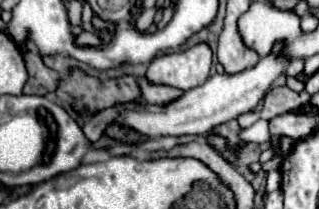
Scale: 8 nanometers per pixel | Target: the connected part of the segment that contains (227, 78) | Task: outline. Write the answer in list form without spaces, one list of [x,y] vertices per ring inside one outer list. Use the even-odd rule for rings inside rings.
[[[277,41],[271,49],[269,55],[261,57],[257,61],[255,67],[249,67],[245,71],[239,73],[217,73],[213,77],[209,77],[203,85],[185,91],[181,99],[177,99],[177,103],[169,103],[169,107],[153,107],[149,103],[141,103],[141,107],[111,107],[109,111],[101,111],[101,119],[93,119],[93,123],[85,123],[83,125],[83,135],[89,143],[95,143],[101,139],[101,127],[105,127],[105,119],[109,119],[109,115],[125,115],[125,123],[129,123],[129,127],[133,127],[135,131],[141,131],[147,137],[161,137],[161,135],[205,135],[207,131],[211,131],[213,127],[227,123],[231,119],[237,119],[241,113],[249,113],[253,111],[253,85],[259,81],[269,81],[269,79],[277,79],[281,75],[281,71],[285,71],[285,67],[289,65],[289,59],[285,55],[281,55],[283,45]]]

